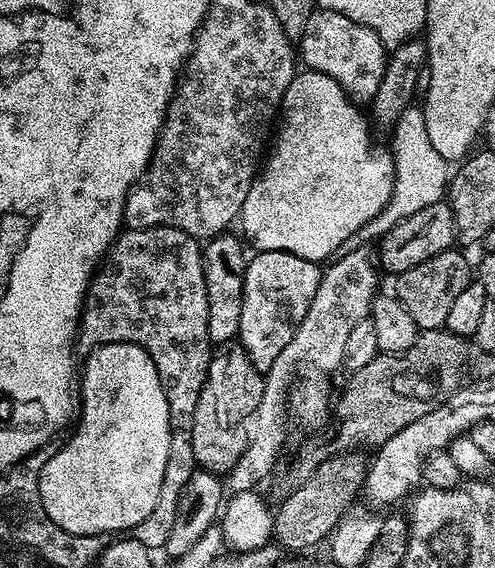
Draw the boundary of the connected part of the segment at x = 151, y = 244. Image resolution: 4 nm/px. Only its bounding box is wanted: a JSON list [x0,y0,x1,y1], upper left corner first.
[77,225,213,551]

